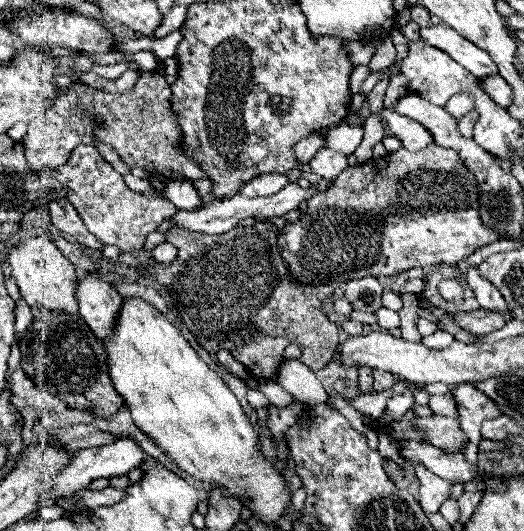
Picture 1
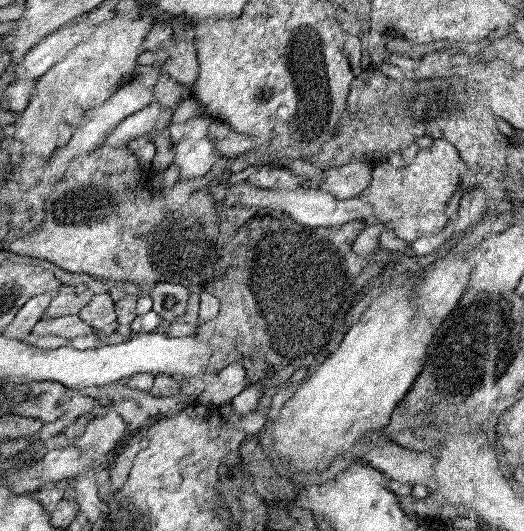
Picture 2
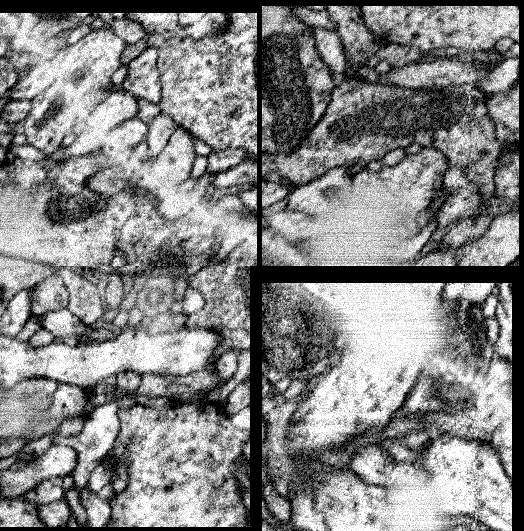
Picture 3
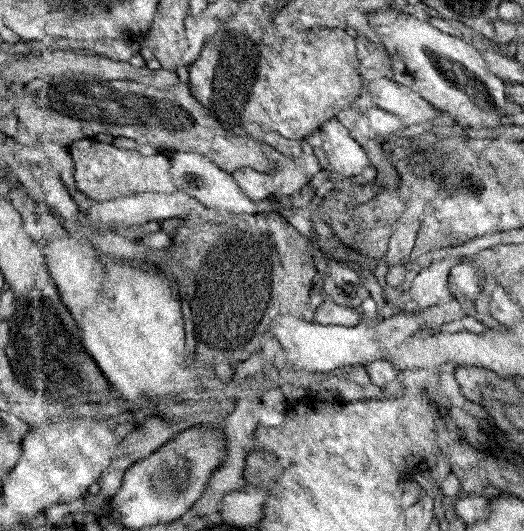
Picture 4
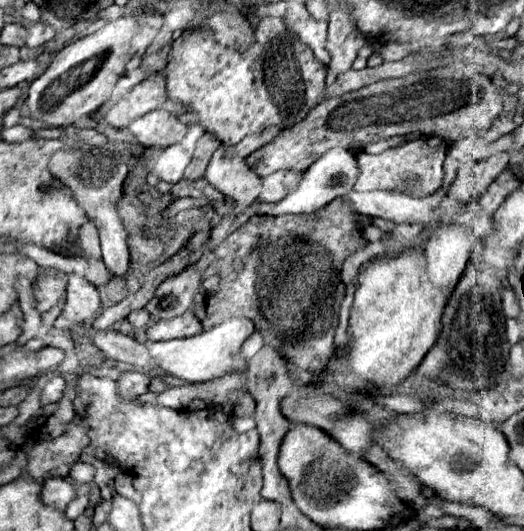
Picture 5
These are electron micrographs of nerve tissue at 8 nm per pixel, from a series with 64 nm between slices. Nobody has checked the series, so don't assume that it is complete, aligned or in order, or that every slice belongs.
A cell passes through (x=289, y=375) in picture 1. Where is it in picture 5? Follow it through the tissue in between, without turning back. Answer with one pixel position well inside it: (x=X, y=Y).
(x=254, y=344)

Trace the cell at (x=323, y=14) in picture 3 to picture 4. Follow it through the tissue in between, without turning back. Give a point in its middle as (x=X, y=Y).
(x=221, y=9)

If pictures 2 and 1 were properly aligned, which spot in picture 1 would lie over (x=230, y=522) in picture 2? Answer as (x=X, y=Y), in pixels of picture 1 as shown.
(x=281, y=521)

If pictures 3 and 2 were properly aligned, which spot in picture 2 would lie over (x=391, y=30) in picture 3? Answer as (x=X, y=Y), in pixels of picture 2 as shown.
(x=397, y=23)

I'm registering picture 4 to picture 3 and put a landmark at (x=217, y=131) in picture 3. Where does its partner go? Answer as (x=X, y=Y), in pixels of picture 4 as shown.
(x=300, y=121)

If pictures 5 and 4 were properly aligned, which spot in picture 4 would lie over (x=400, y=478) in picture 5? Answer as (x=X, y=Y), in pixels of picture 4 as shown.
(x=113, y=475)

